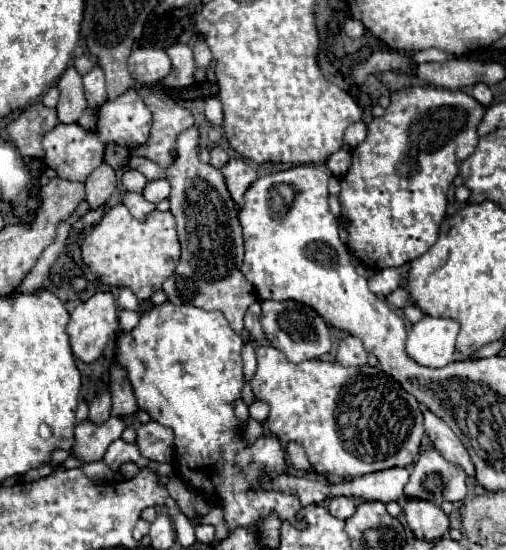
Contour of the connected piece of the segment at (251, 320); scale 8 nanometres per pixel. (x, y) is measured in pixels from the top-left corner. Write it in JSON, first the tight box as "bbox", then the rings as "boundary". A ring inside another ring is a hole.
{"bbox":[244,300,264,340],"boundary":[[[256,300],[256,302],[248,308],[248,312],[246,312],[246,316],[244,316],[244,328],[246,328],[248,336],[254,336],[254,340],[262,340],[262,338],[264,338],[264,332],[262,332],[260,320],[258,320],[260,304],[262,304],[262,302]]]}

